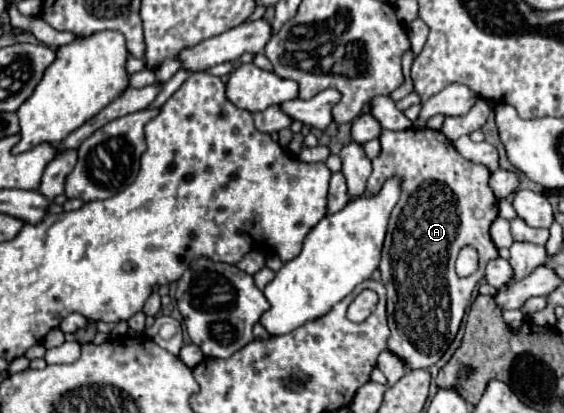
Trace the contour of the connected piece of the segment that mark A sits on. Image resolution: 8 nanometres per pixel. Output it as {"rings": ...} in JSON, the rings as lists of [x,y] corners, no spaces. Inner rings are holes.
{"rings":[[[409,128],[401,132],[383,130],[379,140],[381,154],[373,160],[373,172],[367,180],[369,194],[377,194],[377,182],[385,182],[391,176],[403,178],[401,198],[391,212],[379,264],[379,272],[387,288],[387,320],[391,328],[387,348],[401,356],[411,370],[429,368],[445,354],[453,342],[471,302],[471,292],[485,276],[485,264],[499,256],[489,236],[489,228],[499,212],[499,200],[489,186],[491,172],[483,164],[475,164],[463,158],[443,132],[429,128]],[[465,246],[473,246],[479,252],[479,270],[467,278],[461,278],[455,272],[455,260]]]}

